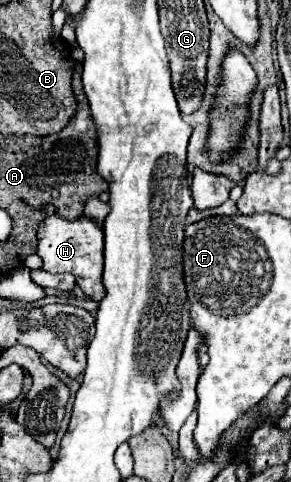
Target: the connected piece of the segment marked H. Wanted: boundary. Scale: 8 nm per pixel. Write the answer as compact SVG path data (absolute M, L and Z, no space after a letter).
M50 215L38 227L38 245L36 255L42 259L42 269L50 273L72 273L76 285L92 301L102 301L106 295L102 285L102 265L104 265L104 233L94 219L78 217L74 221L60 215Z

